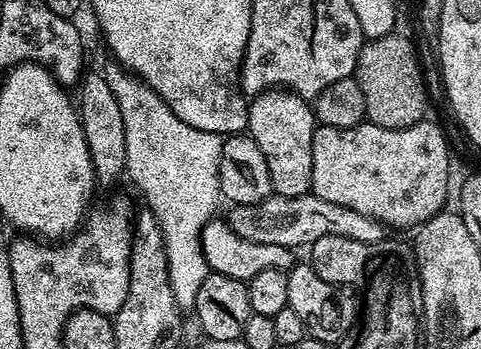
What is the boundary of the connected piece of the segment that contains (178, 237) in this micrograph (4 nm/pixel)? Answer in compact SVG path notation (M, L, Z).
M109 62L103 75L115 94L123 116L126 135L127 176L137 183L145 195L144 207L159 222L165 239L167 270L171 282L171 294L182 310L192 309L199 294L199 286L211 271L201 249L201 232L207 221L214 219L217 203L222 203L219 186L219 158L223 137L207 130L195 130L187 126L151 86L147 86L132 72L126 72L120 64Z

